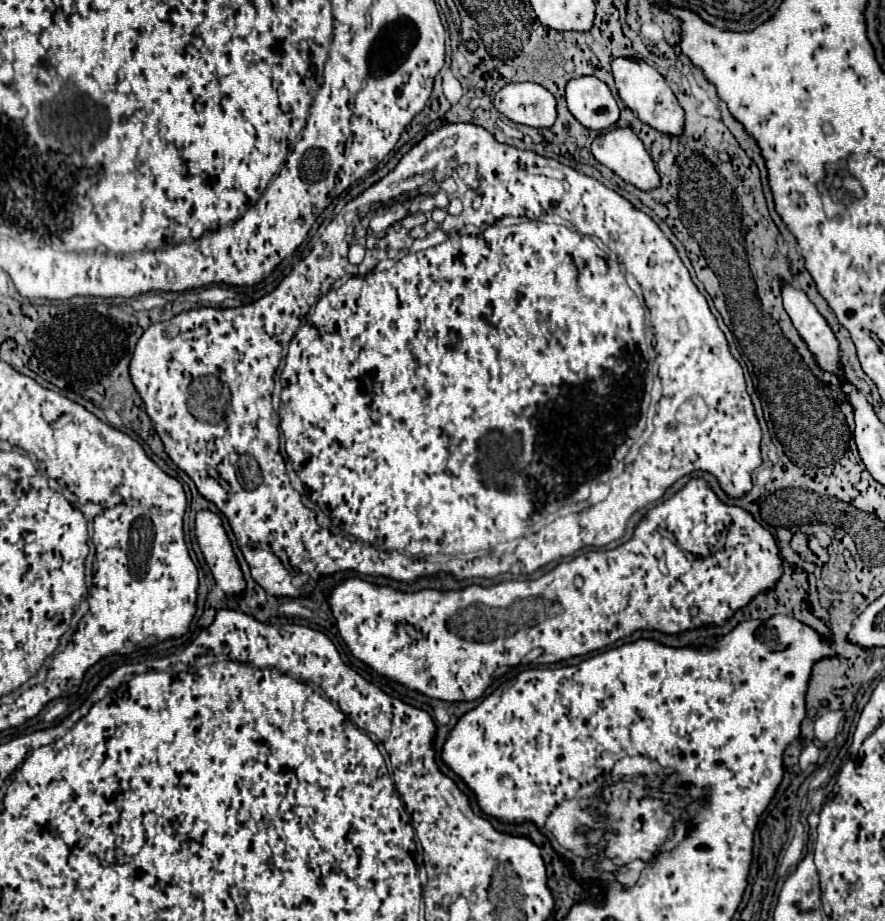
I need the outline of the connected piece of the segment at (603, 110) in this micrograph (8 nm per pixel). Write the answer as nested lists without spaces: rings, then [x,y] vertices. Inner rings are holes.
[[[578,77],[566,85],[570,113],[592,131],[602,131],[620,119],[620,109],[608,85],[596,77]]]

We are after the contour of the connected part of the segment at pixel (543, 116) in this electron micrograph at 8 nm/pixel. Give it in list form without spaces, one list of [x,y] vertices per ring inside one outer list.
[[[510,83],[494,97],[494,107],[514,123],[550,129],[556,121],[554,95],[536,83]]]

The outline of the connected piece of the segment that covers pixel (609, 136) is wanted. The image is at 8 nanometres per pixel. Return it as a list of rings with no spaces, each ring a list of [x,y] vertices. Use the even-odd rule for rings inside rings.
[[[622,127],[622,129],[612,129],[604,135],[598,135],[592,143],[592,155],[596,157],[598,163],[606,165],[610,171],[614,171],[618,177],[622,177],[626,183],[634,185],[640,191],[652,191],[660,187],[660,175],[656,171],[654,161],[650,159],[648,151],[644,149],[642,141],[632,133],[632,129]]]

